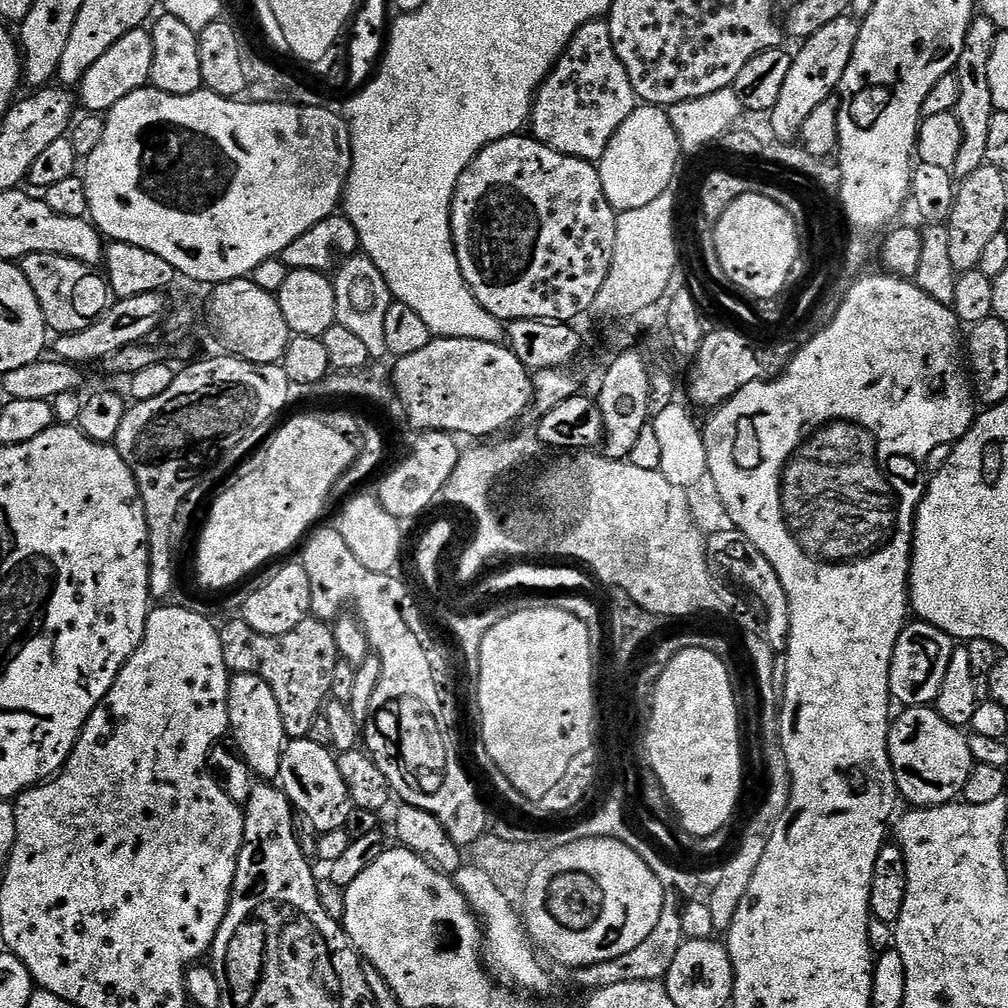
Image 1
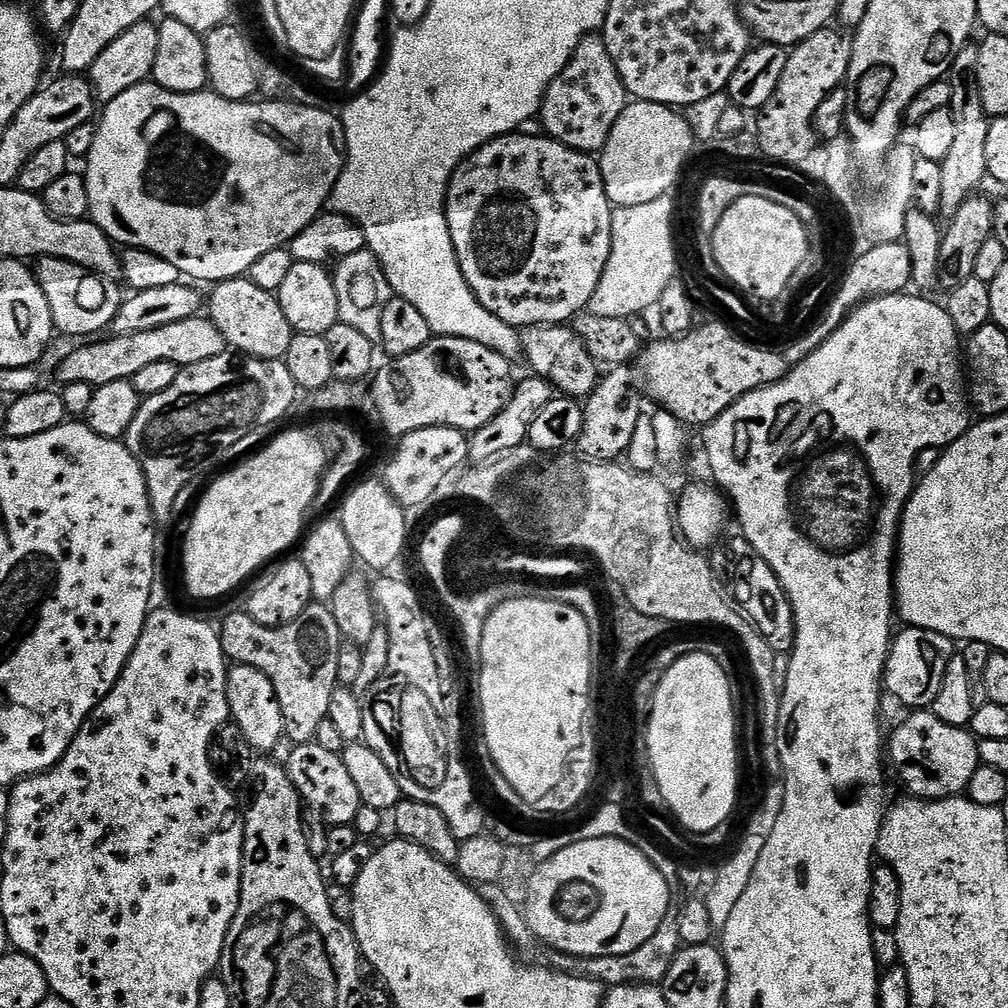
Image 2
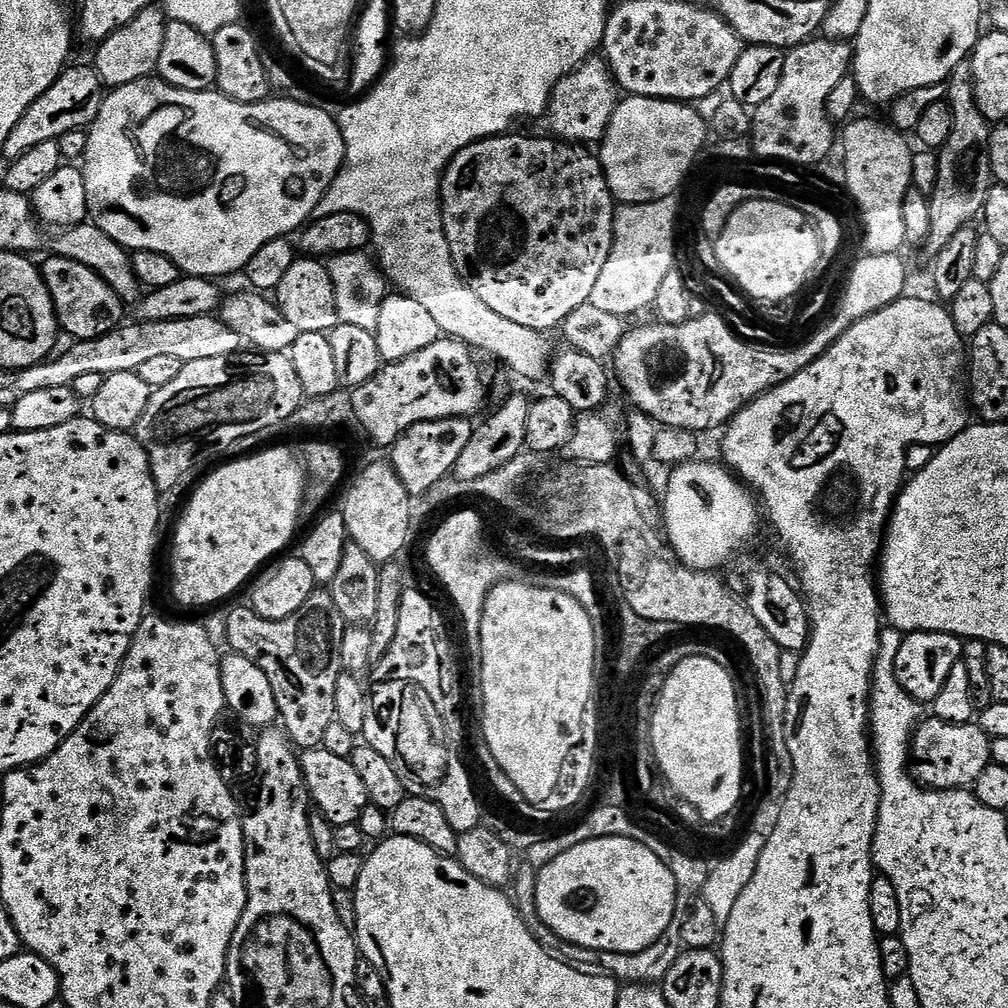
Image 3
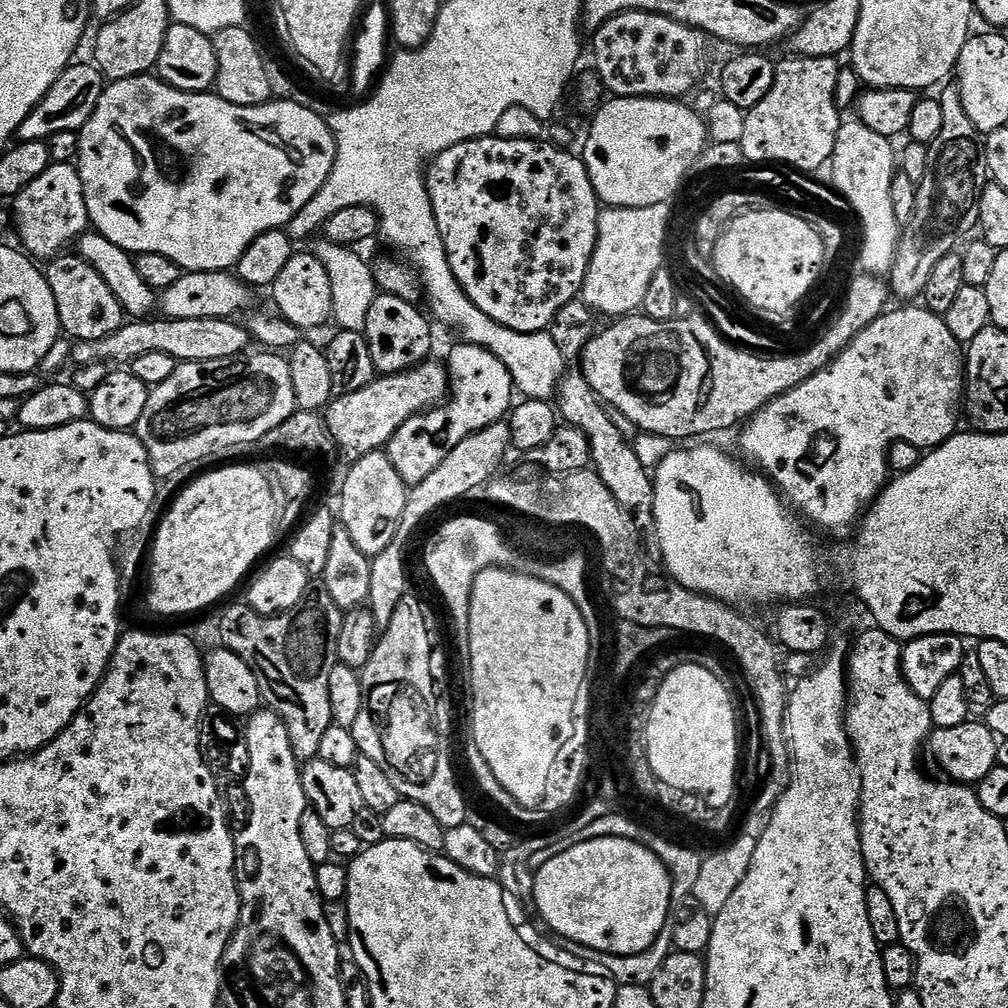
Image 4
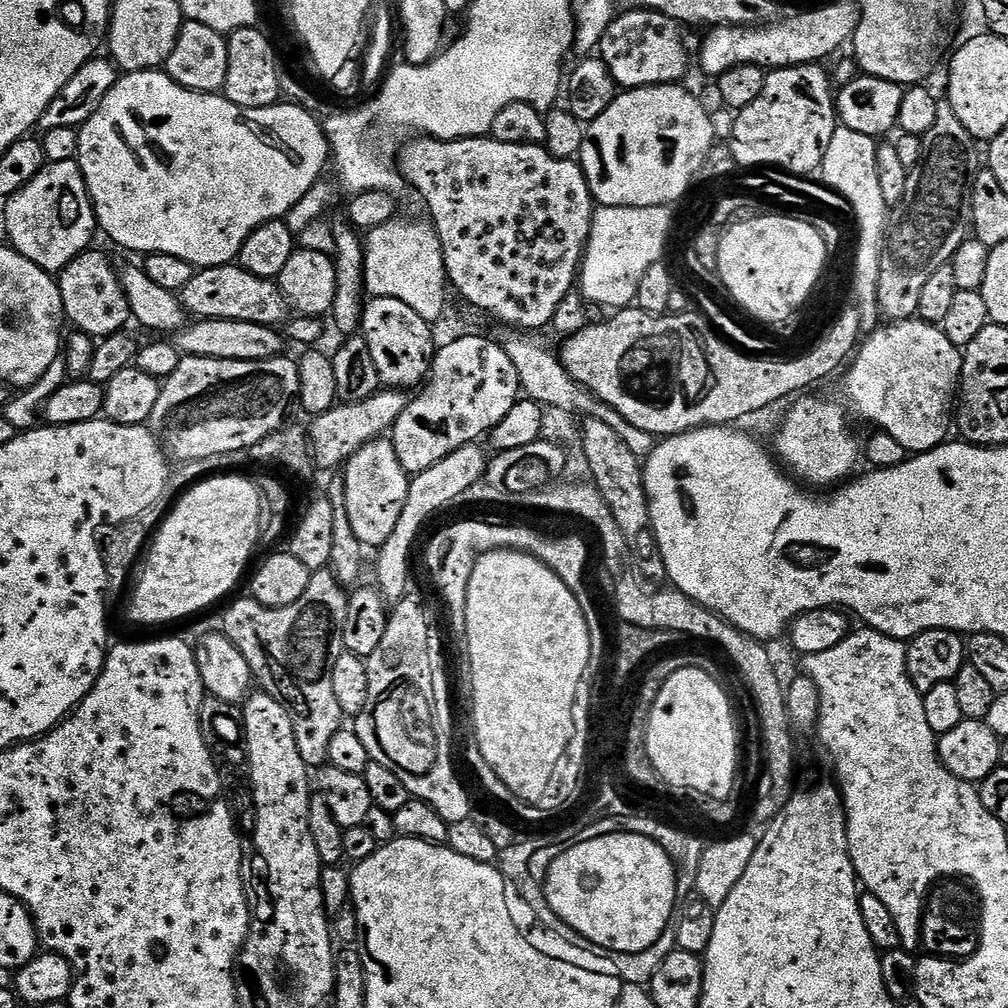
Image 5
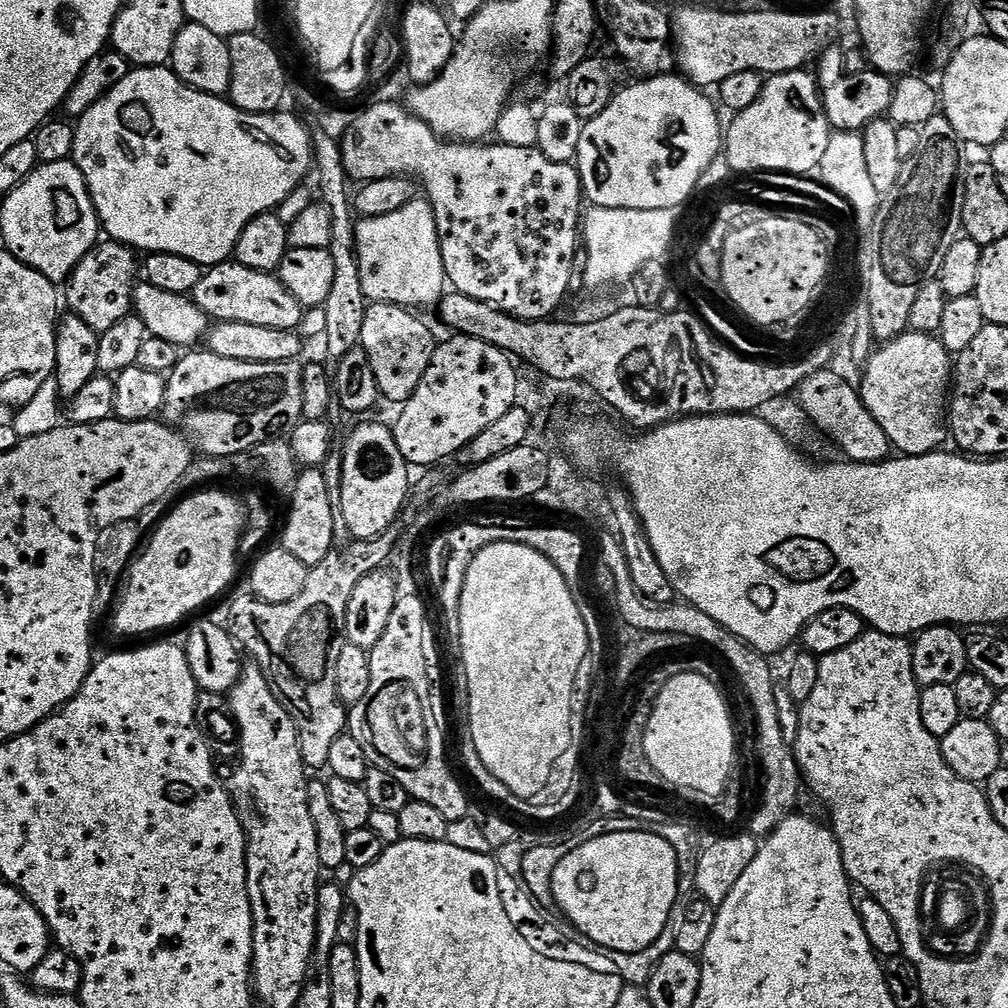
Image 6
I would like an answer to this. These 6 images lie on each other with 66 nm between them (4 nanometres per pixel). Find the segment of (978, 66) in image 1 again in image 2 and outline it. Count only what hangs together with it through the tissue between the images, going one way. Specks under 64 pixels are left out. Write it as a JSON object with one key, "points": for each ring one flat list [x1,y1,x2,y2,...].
{"points":[[969,42,963,50,954,58,952,69,948,71,946,79,952,87,952,117,954,118,954,143,946,158,940,161,942,170,942,198,940,199,940,212,945,217,955,216,962,202,966,202,971,196,977,195,980,183,985,182,988,175,986,168,985,146,986,134,990,118,984,112,980,91,978,90,978,47]]}

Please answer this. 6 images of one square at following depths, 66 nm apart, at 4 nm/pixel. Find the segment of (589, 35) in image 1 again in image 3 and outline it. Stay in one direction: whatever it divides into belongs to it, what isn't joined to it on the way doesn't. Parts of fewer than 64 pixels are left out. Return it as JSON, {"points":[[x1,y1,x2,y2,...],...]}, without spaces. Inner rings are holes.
{"points":[[588,58,567,72,554,86,550,94,546,121,552,127,551,135,573,146,592,146,603,141,608,123,616,105,622,99,618,85,607,63,600,58],[597,59,597,60,596,60],[617,92,617,93,616,93],[596,140,596,141,595,141]]}

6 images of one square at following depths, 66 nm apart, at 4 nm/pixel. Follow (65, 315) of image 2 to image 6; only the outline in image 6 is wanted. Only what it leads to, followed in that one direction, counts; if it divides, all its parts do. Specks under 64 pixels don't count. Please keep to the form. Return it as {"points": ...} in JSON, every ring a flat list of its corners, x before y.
{"points":[[108,238,103,242,97,242,78,262,76,269,66,281,66,304,70,307,71,315,82,318,84,322,97,334,110,330,114,322,126,318,134,308,132,294,138,283,137,253,126,244,120,244,117,240]]}

